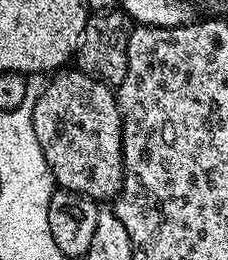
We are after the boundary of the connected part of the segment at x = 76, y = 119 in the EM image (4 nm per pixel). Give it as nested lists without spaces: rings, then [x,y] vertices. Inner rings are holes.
[[[80,68],[62,69],[46,81],[45,90],[37,97],[33,109],[35,136],[43,148],[47,168],[51,168],[54,183],[62,190],[70,190],[94,200],[113,200],[121,191],[123,160],[121,159],[121,113],[116,93],[104,82],[91,77]]]

